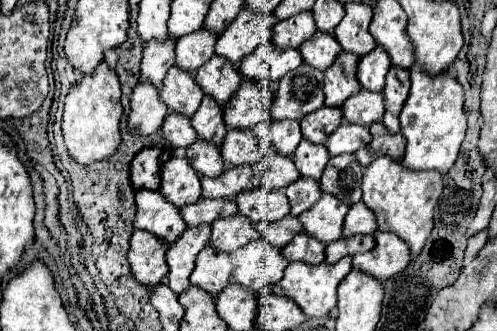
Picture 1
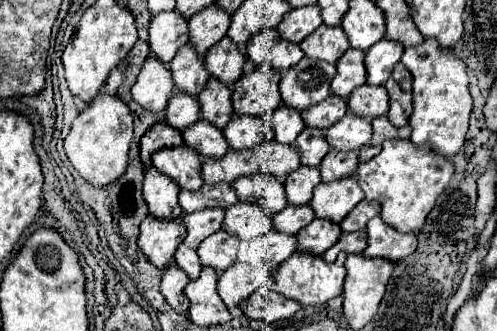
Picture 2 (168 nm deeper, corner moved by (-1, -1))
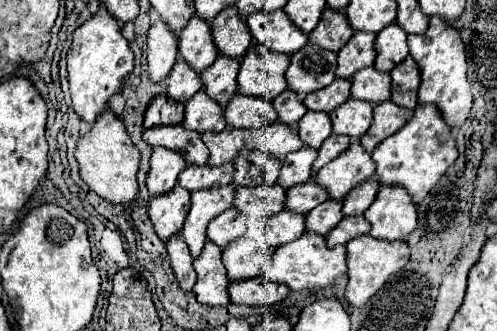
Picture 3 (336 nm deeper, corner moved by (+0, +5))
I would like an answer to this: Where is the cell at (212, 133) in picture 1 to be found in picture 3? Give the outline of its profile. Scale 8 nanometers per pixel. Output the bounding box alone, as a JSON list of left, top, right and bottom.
[201,55,239,105]

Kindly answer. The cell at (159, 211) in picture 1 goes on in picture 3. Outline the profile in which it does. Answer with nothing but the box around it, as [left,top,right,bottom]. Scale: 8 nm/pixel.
[147,147,187,195]

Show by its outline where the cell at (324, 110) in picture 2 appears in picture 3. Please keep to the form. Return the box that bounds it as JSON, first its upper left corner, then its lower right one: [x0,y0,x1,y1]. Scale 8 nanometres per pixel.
[303,79,351,113]

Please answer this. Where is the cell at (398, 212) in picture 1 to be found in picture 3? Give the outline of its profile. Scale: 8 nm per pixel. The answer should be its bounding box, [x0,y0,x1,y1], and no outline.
[371,103,459,203]

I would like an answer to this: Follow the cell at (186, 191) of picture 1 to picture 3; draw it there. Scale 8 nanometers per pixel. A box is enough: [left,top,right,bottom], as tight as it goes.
[143,125,209,165]

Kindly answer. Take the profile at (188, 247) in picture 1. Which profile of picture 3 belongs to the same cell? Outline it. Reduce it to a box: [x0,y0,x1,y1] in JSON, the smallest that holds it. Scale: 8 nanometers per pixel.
[181,183,235,257]

